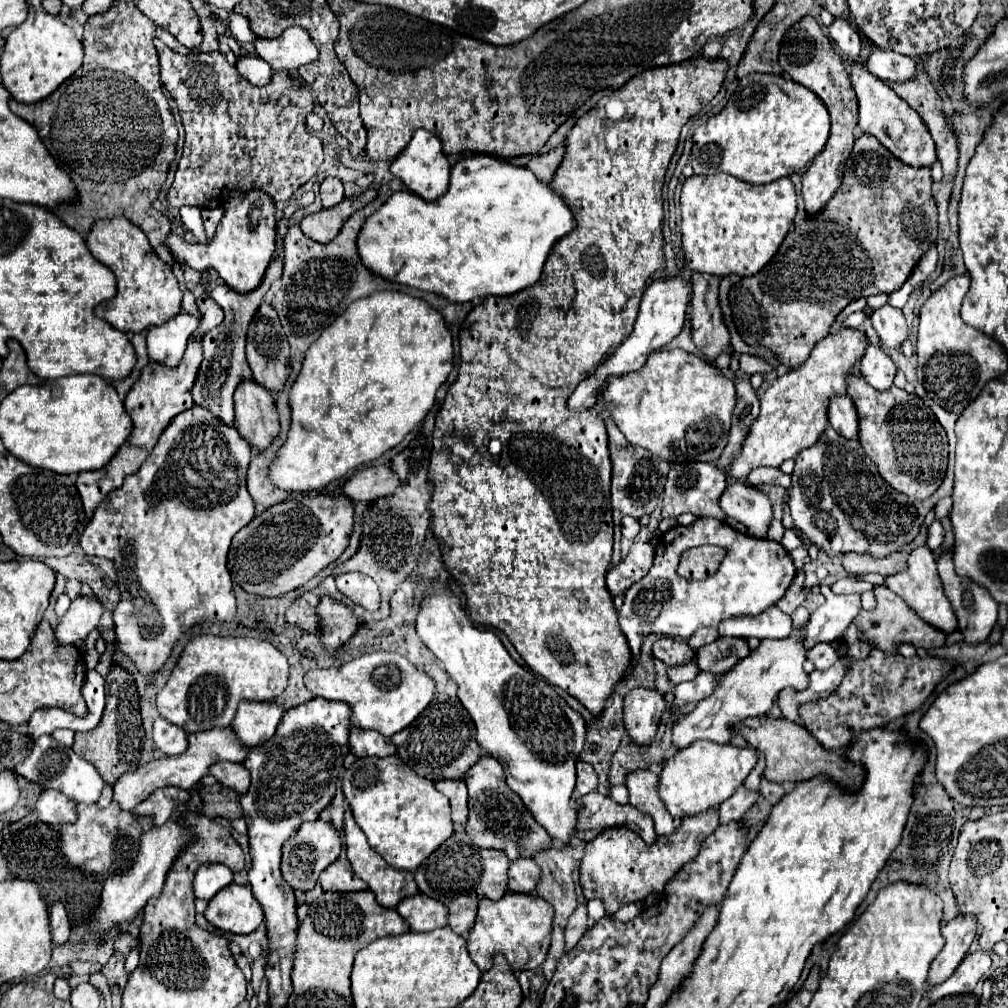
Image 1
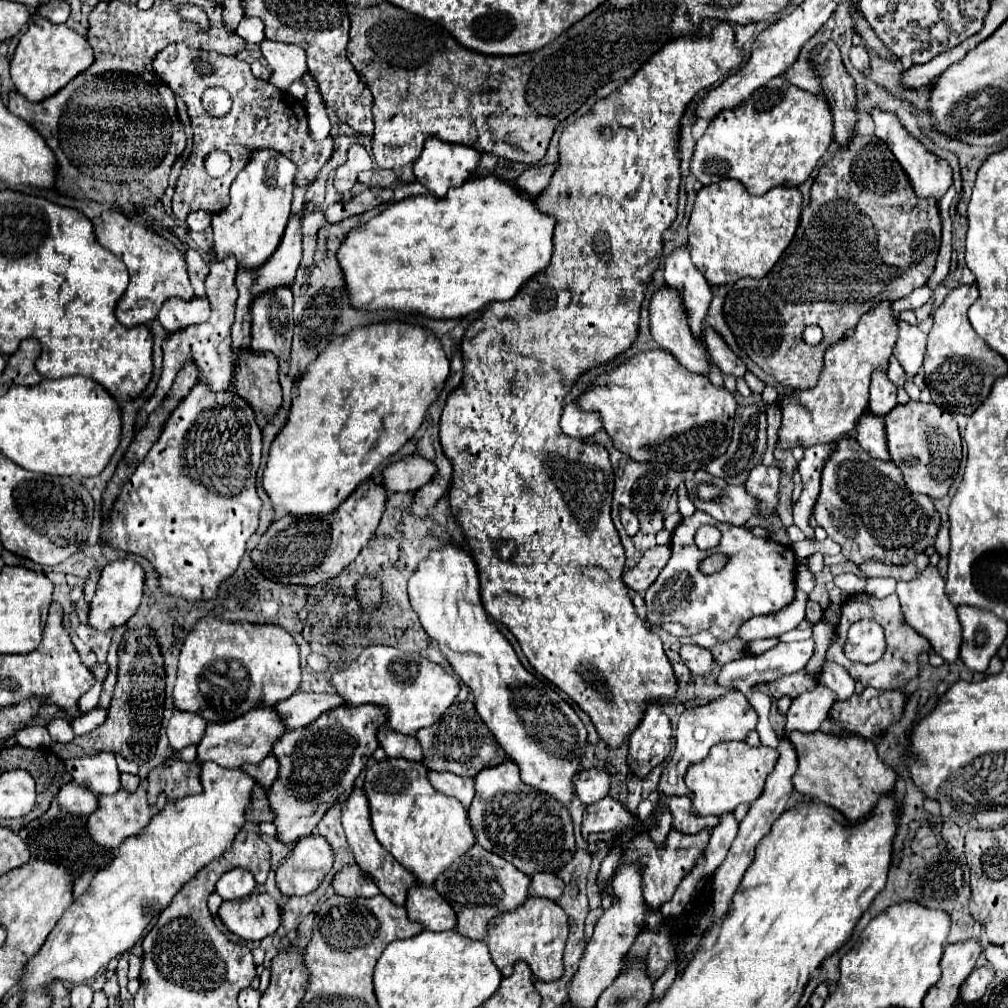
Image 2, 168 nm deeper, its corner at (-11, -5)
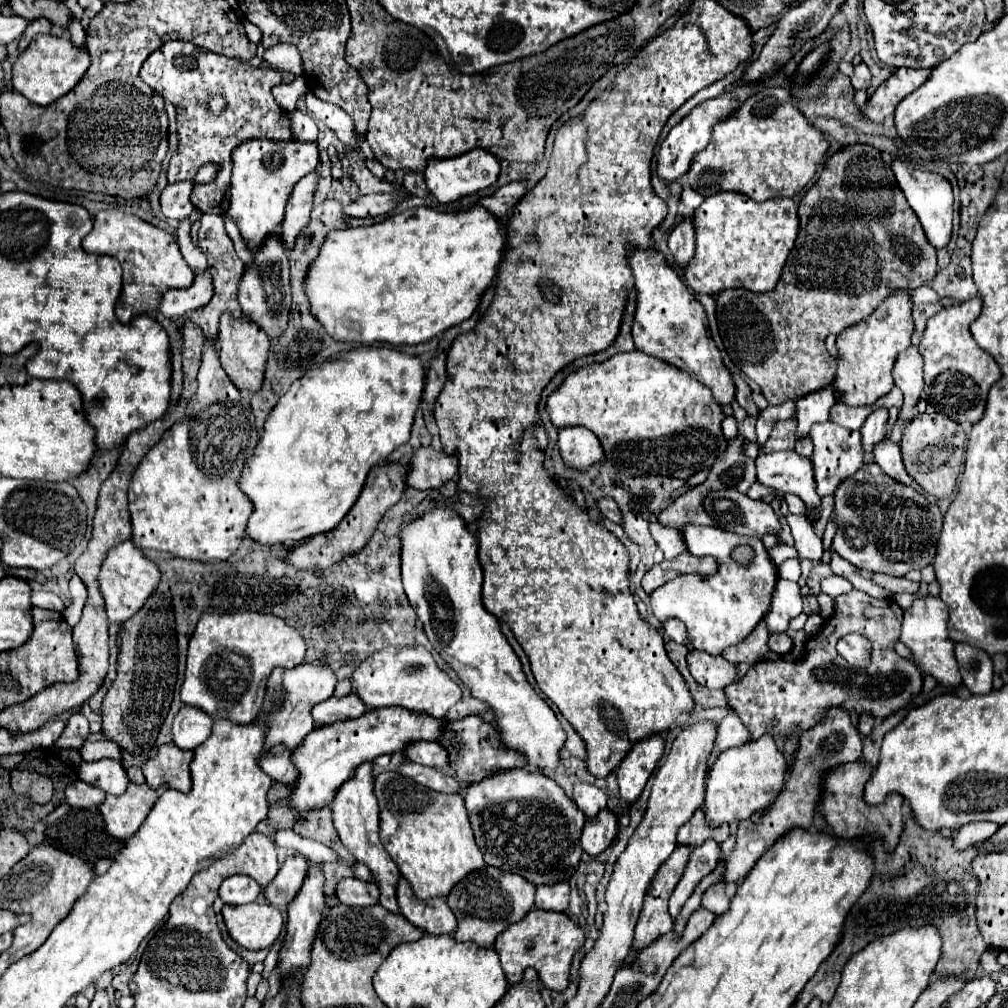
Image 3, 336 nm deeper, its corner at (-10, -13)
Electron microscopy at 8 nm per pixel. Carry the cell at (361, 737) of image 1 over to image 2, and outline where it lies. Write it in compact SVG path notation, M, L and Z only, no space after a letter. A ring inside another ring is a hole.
M379 729L379 743L385 749L387 757L403 757L409 761L421 761L423 751L415 735L403 735L393 729Z

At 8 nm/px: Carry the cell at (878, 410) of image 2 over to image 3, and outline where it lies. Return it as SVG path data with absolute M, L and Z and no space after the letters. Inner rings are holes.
M886 407L874 409L860 429L864 451L870 453L872 447L886 437L886 431L888 431L888 409Z

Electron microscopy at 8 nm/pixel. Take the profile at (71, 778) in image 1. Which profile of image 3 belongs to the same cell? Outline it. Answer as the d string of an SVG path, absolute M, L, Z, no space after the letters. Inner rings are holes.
M100 759L94 763L82 763L78 769L78 779L100 787L108 795L122 795L130 785L126 769L112 759Z

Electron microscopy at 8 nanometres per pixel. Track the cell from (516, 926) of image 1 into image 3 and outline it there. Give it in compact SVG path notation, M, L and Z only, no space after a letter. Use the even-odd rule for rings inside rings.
M532 909L522 921L508 925L506 931L496 937L494 949L500 955L500 963L502 963L502 969L510 985L522 979L522 973L526 967L534 967L540 981L548 989L562 991L568 985L572 957L582 943L584 943L582 929L576 923L572 923L566 913Z

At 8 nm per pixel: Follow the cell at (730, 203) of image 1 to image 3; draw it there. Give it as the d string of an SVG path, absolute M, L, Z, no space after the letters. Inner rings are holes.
M724 191L704 199L694 211L692 225L696 233L696 255L684 271L684 283L690 289L708 295L732 287L770 291L776 287L798 235L798 205L784 197L756 203L744 193Z

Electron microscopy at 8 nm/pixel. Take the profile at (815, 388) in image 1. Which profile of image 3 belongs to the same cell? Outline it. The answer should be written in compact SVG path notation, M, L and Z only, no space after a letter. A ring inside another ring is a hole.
M898 291L882 301L882 305L864 321L858 325L842 331L836 339L836 379L834 389L840 393L840 403L852 405L852 407L864 407L874 405L882 395L890 393L894 387L892 379L892 365L896 361L896 355L910 347L910 335L914 331L912 325L912 301L908 291Z

